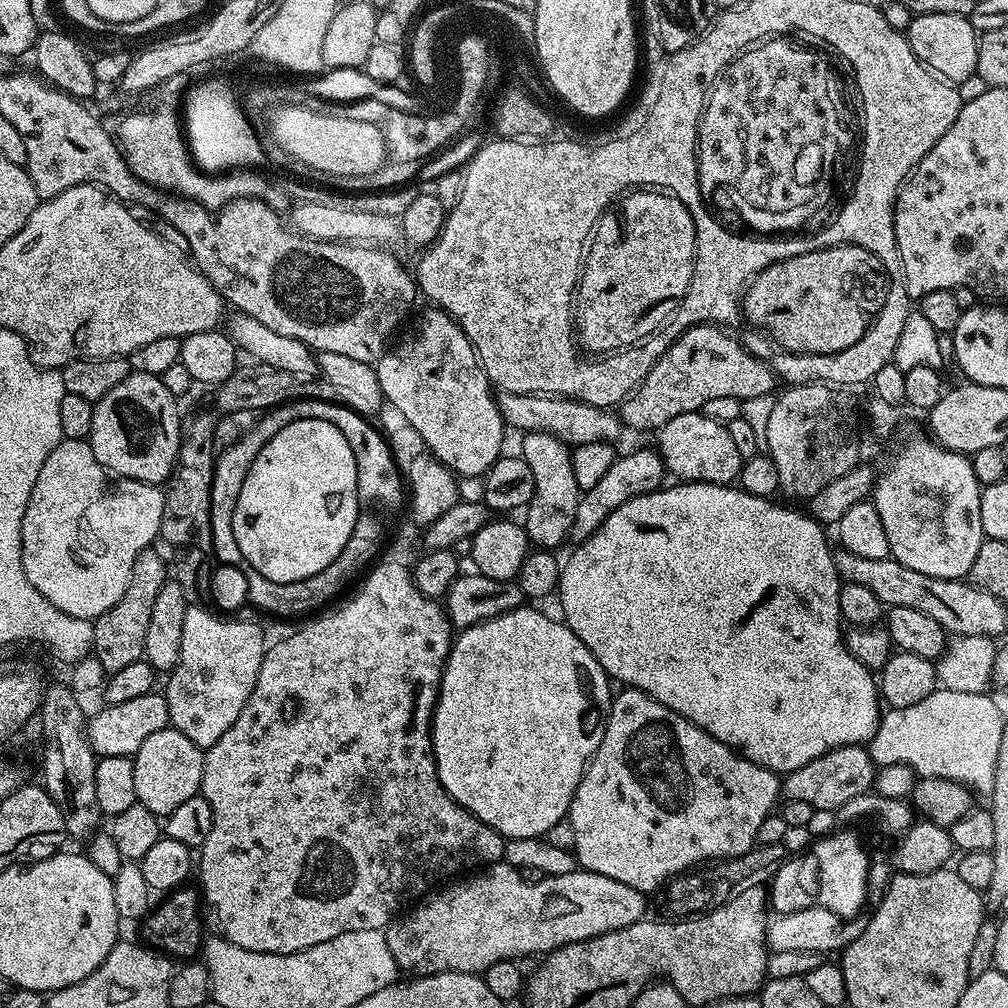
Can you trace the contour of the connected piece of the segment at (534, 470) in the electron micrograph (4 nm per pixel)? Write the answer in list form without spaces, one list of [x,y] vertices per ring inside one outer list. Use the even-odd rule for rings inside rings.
[[[530,432],[523,437],[524,440],[518,448],[519,455],[523,456],[526,466],[530,466],[530,474],[534,474],[534,494],[530,498],[528,507],[523,513],[522,523],[528,532],[529,541],[540,550],[556,550],[556,547],[572,535],[574,526],[574,514],[578,511],[578,502],[581,498],[578,478],[574,478],[574,466],[572,465],[572,448],[565,444],[558,436],[552,436],[548,432]]]

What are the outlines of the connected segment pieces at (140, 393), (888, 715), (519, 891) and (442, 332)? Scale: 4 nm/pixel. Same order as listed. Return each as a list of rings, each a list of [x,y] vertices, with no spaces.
[[[129,371],[128,377],[118,382],[118,386],[110,390],[110,394],[95,401],[94,426],[90,426],[87,438],[94,450],[94,458],[98,458],[98,462],[113,477],[163,485],[172,475],[172,467],[176,464],[176,455],[180,449],[182,415],[180,416],[179,410],[176,409],[176,404],[177,397],[172,396],[170,390],[166,390],[166,386],[158,376]]]
[[[938,688],[917,705],[887,709],[866,748],[871,760],[878,768],[906,764],[919,777],[954,780],[975,793],[989,795],[1006,721],[989,696]]]
[[[501,862],[490,864],[475,874],[465,875],[447,886],[437,887],[408,910],[413,912],[405,911],[399,918],[393,919],[384,937],[401,973],[413,977],[437,976],[443,972],[483,974],[490,966],[494,966],[494,962],[519,961],[520,956],[532,956],[535,952],[547,954],[567,944],[637,924],[639,920],[645,919],[648,900],[645,893],[630,886],[622,886],[622,882],[614,882],[614,878],[583,870],[561,876],[545,876],[542,882],[527,884],[522,882],[517,869]]]
[[[438,307],[429,309],[413,336],[376,361],[378,386],[385,401],[404,415],[431,455],[457,477],[483,477],[505,451],[506,425],[500,406],[472,343],[456,319]]]

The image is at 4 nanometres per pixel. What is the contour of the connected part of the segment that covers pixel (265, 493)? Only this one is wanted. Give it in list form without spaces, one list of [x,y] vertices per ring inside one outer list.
[[[318,417],[306,418],[283,426],[274,438],[266,442],[253,465],[250,466],[242,490],[239,491],[238,506],[234,506],[234,539],[237,540],[246,561],[250,562],[263,577],[278,583],[298,582],[302,578],[310,578],[326,570],[326,566],[330,566],[330,562],[334,562],[334,558],[342,554],[342,546],[346,546],[346,542],[357,531],[356,519],[359,518],[360,512],[362,513],[362,505],[358,498],[358,470],[354,466],[354,450],[350,450],[350,442],[342,438],[342,430],[338,430],[338,426],[334,426],[331,420]]]

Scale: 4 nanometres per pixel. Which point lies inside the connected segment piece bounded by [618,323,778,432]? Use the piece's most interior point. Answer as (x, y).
(705, 362)

